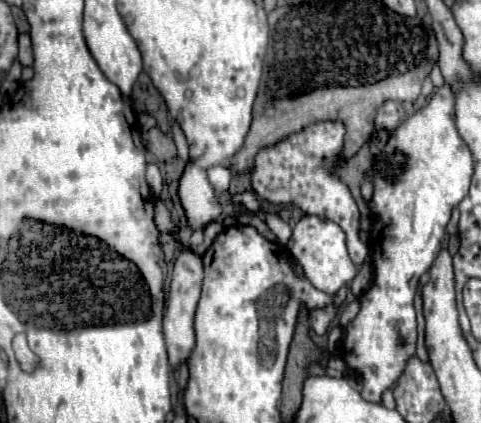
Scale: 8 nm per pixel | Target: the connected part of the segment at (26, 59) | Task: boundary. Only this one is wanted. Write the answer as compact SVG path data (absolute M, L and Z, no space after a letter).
M21 34L21 36L19 36L19 62L21 62L23 66L31 66L31 64L33 64L31 38L29 38L29 34Z

